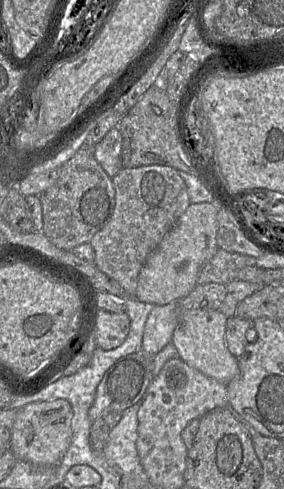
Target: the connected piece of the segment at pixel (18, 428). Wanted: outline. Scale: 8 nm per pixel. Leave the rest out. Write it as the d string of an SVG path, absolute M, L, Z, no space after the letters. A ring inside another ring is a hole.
M65 399L33 402L18 409L10 436L10 447L16 460L39 465L58 463L71 444L72 418L72 407Z

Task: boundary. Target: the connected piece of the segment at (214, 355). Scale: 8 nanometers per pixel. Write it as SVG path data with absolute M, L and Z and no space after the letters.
M190 310L180 316L171 340L179 357L185 363L224 384L227 384L239 373L238 358L229 352L226 345L227 319L219 310Z

